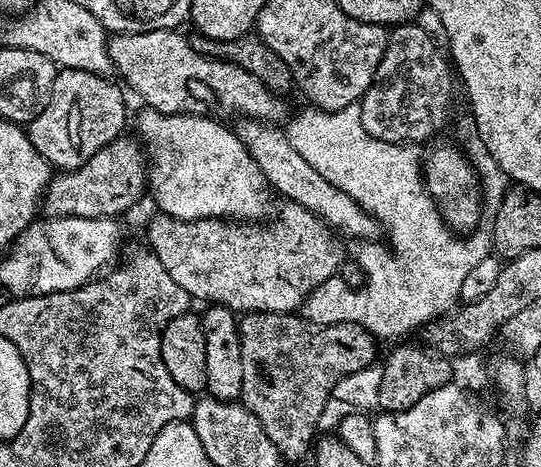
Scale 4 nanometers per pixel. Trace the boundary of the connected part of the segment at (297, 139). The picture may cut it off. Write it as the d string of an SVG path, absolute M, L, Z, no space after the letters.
M361 103L344 106L344 110L335 112L324 112L321 108L313 106L305 107L295 116L293 113L285 125L284 131L288 142L292 142L293 148L320 174L324 174L324 178L328 178L332 186L336 186L344 194L351 196L365 212L370 213L384 229L384 236L386 232L391 246L394 247L394 256L390 252L385 252L378 242L366 242L359 247L362 249L358 252L358 264L366 275L366 285L356 290L356 300L354 300L355 289L351 285L346 285L342 278L335 278L326 280L319 288L314 289L311 293L314 302L318 300L318 296L324 298L324 294L330 294L330 296L334 294L334 298L340 298L340 300L348 298L344 300L344 304L352 304L348 306L352 310L346 310L346 318L358 316L360 312L370 314L372 310L364 310L364 302L378 304L378 322L374 328L380 330L380 338L402 336L413 328L421 329L429 320L434 320L451 311L459 303L460 286L464 286L464 277L468 275L468 270L473 270L476 262L480 262L480 258L491 255L491 233L475 230L465 238L455 235L446 221L439 216L428 191L428 185L424 179L424 156L414 149L417 147L413 143L389 144L380 138L372 138L372 134L368 134L368 130L364 130L362 125Z

